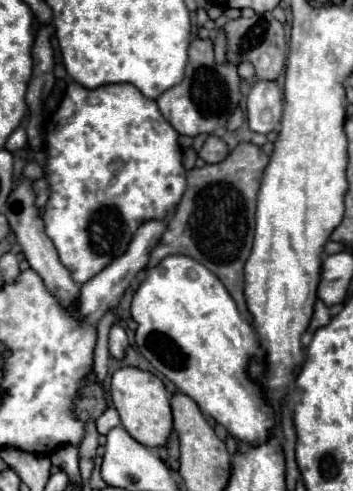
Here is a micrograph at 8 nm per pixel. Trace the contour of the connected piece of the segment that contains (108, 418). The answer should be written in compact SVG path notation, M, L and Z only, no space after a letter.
M109 407L101 417L99 417L99 421L97 421L97 431L99 431L99 435L107 435L113 427L117 427L121 421L119 421L119 415L117 415L117 411L113 409L113 407Z

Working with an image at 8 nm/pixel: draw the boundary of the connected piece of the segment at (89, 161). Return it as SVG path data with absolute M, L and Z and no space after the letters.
M69 83L67 85L67 91L65 91L65 97L57 109L57 113L53 115L53 123L49 123L47 127L47 175L49 175L49 187L51 187L51 197L47 201L47 207L45 207L45 215L43 215L43 221L45 221L45 233L47 237L53 241L57 253L59 253L59 259L61 263L69 269L71 273L71 279L77 283L77 285L83 285L87 283L93 275L97 275L105 265L109 265L109 261L113 261L113 257L119 257L133 233L137 231L137 227L149 219L163 219L167 217L169 211L173 211L173 207L181 201L183 197L183 191L185 191L185 167L183 167L183 151L177 143L179 139L179 133L169 125L169 121L165 121L163 117L163 123L161 123L161 113L157 109L157 103L153 99L145 99L143 93L131 85L131 83L113 83L113 85L101 85L97 89L87 89L79 83Z

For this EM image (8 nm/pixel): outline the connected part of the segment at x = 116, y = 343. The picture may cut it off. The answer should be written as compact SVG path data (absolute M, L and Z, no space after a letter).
M115 323L115 325L111 327L111 333L109 333L109 353L111 353L113 357L117 357L117 359L123 359L127 347L129 347L127 333L125 333L125 329L123 329L119 323Z

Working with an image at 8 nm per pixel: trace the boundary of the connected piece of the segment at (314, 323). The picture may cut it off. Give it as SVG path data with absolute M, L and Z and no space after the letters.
M317 301L317 305L315 305L315 313L313 313L313 319L311 319L311 323L309 323L309 331L313 333L313 331L317 331L319 327L327 325L329 321L331 321L331 313L329 313L329 309L325 307L323 301Z

